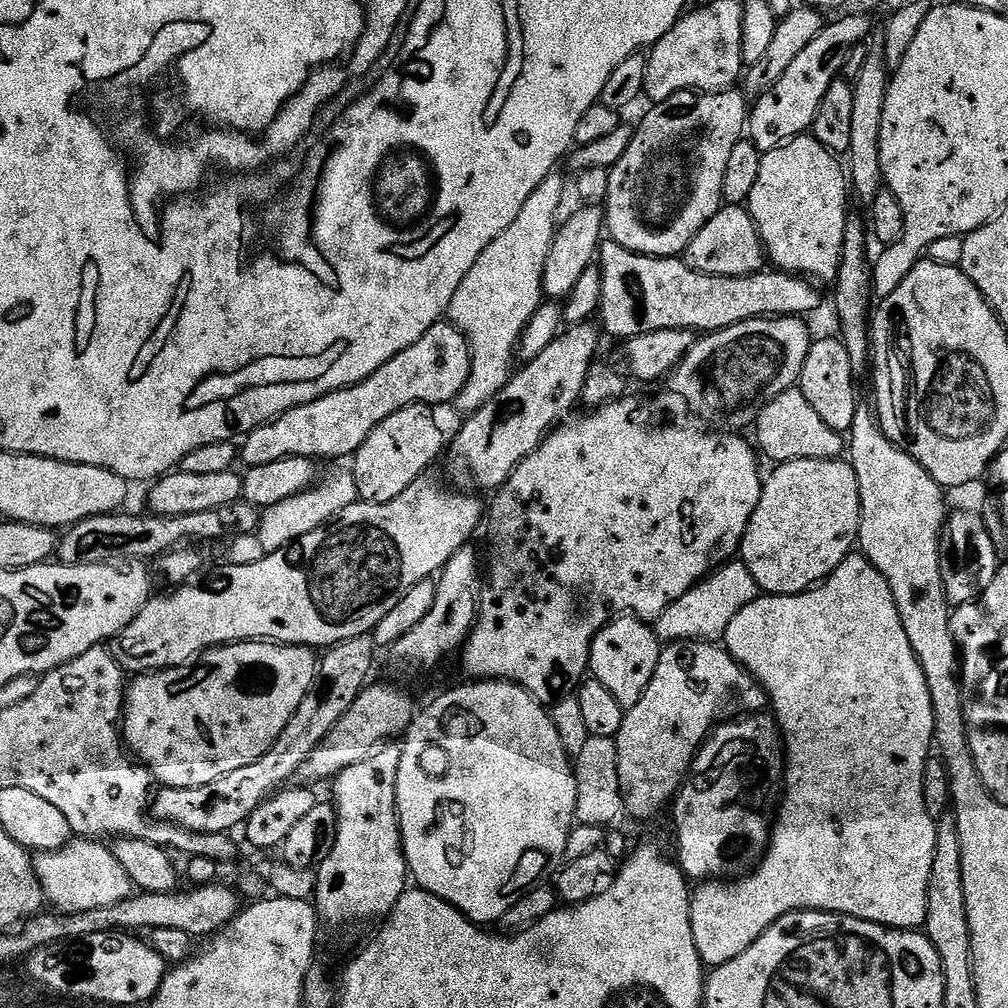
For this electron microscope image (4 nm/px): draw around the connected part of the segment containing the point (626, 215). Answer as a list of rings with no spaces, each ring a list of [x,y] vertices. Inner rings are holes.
[[[696,90],[675,92],[670,98],[653,103],[652,109],[644,116],[640,125],[635,125],[632,141],[626,146],[625,153],[618,158],[615,165],[610,168],[610,190],[606,201],[606,232],[615,243],[621,244],[626,250],[636,252],[640,256],[666,256],[679,257],[687,253],[688,243],[695,238],[698,230],[714,218],[714,214],[722,207],[724,195],[722,194],[722,178],[726,178],[726,162],[730,162],[730,150],[738,143],[746,132],[746,121],[750,115],[750,104],[743,91],[740,90],[712,90],[701,94]]]

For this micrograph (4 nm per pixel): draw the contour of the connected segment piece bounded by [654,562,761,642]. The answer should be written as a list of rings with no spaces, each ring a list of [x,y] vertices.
[[[743,562],[724,564],[720,569],[704,577],[695,584],[682,598],[678,598],[654,621],[656,637],[662,642],[679,642],[694,640],[697,642],[723,641],[730,622],[734,622],[734,614],[745,608],[756,597],[761,595],[760,587],[754,582],[754,574]]]

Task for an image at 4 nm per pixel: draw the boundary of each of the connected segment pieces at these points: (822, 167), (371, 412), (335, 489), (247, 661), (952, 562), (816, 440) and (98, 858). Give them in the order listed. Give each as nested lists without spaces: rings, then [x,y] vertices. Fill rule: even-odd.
[[[811,134],[795,136],[780,147],[763,153],[762,170],[758,170],[758,182],[754,190],[750,190],[746,207],[760,232],[760,242],[766,249],[767,259],[773,260],[779,271],[799,274],[816,282],[835,281],[840,273],[846,222],[850,215],[850,180],[841,161],[839,164],[836,160],[839,159]]]
[[[441,322],[430,326],[414,346],[402,350],[390,362],[386,362],[370,378],[366,378],[361,384],[351,384],[349,388],[340,388],[337,392],[327,392],[312,400],[309,404],[299,404],[289,412],[284,412],[274,420],[260,425],[254,431],[243,437],[242,460],[248,468],[254,466],[266,466],[266,462],[278,462],[287,456],[348,456],[351,457],[370,438],[370,430],[381,424],[390,414],[402,410],[411,404],[436,404],[451,405],[459,396],[462,386],[468,381],[468,374],[472,369],[472,355],[468,349],[468,339],[460,333],[459,328],[451,322]]]
[[[344,468],[332,473],[327,478],[326,484],[315,485],[306,492],[300,492],[284,502],[265,509],[261,513],[260,524],[256,531],[265,553],[276,552],[280,548],[287,547],[302,534],[308,534],[318,526],[328,523],[346,506],[355,503],[357,498],[357,484],[351,471]]]
[[[245,640],[239,644],[226,644],[208,649],[207,659],[212,659],[212,664],[193,662],[182,668],[164,668],[161,672],[145,672],[137,675],[136,680],[127,685],[124,698],[124,711],[122,713],[122,740],[127,751],[143,767],[150,770],[153,781],[166,788],[189,788],[190,786],[206,786],[223,776],[230,776],[234,770],[239,770],[251,763],[258,762],[260,758],[275,744],[275,740],[286,730],[286,724],[298,710],[302,700],[306,698],[316,681],[318,669],[318,656],[313,649],[290,644],[278,644],[262,640]]]
[[[979,511],[956,512],[953,516],[951,513],[945,519],[944,531],[940,534],[940,569],[944,589],[953,605],[971,604],[988,589],[998,567],[996,544]]]
[[[799,387],[788,388],[782,394],[778,394],[769,400],[763,408],[759,409],[754,420],[756,428],[756,440],[759,451],[764,452],[772,459],[772,462],[786,460],[834,460],[845,451],[846,440],[839,432],[835,432],[818,414],[814,406],[806,402]]]
[[[73,838],[63,848],[39,853],[34,863],[47,903],[64,914],[114,906],[134,892],[132,880],[118,858],[114,858],[111,847],[92,838]]]

